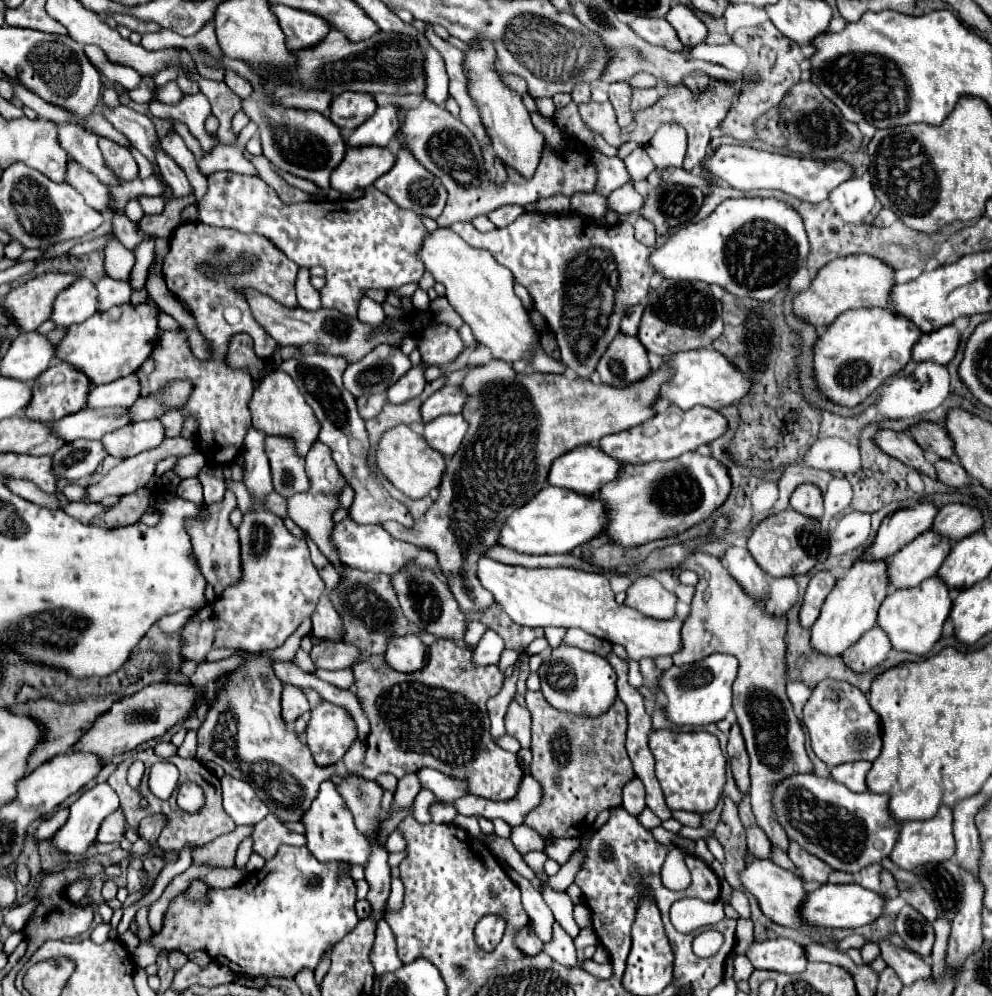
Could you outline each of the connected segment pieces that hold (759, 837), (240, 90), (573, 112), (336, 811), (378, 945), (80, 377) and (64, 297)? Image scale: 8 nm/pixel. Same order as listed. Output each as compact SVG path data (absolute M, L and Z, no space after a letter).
M755 824L755 826L749 826L745 830L747 834L747 850L751 854L755 854L757 858L765 858L769 856L769 848L771 848L771 842L769 838L765 836L765 832L761 832L761 828Z
M227 72L225 74L225 84L239 96L239 98L247 98L249 92L253 92L253 86L249 86L249 80L245 80L241 74L237 72Z
M571 102L567 104L565 108L557 108L557 112L553 114L553 120L555 124L561 128L561 132L565 136L571 136L571 138L577 138L581 142L585 142L587 146L591 146L593 150L605 154L605 156L614 157L617 156L617 148L607 144L601 134L593 132L579 116L579 110L577 110L577 104Z
M325 780L321 784L319 798L311 804L311 810L305 812L303 824L307 828L307 848L317 860L321 860L321 862L337 860L337 862L351 862L351 864L365 866L365 862L369 858L369 842L355 828L353 816L351 816L347 804L343 802L341 794L335 790L335 784L331 780Z
M385 920L377 924L375 944L371 950L371 962L375 966L375 976L381 976L383 972L395 972L403 966L403 962L397 956L397 944L395 936Z
M57 362L33 382L33 398L31 398L31 404L23 410L23 414L39 422L61 420L61 416L67 416L85 408L85 396L89 394L89 388L93 388L93 384L89 384L89 378L83 372L77 372L71 364Z
M81 278L57 296L51 320L59 326L71 326L85 322L95 312L97 312L97 288L87 278Z

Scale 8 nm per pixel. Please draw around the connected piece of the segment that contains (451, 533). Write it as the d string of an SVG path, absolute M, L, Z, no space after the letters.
M491 360L483 366L471 366L461 384L467 394L463 416L469 422L469 430L461 448L449 460L445 478L439 486L437 502L433 502L433 506L427 510L425 520L421 524L415 524L413 528L403 528L397 522L385 522L383 528L397 540L405 540L417 548L429 548L431 552L435 552L441 574L447 580L461 612L485 612L495 600L493 594L485 590L477 580L477 560L483 558L491 546L497 546L501 524L509 518L509 514L521 508L521 504L533 500L533 496L547 484L547 474L555 458L577 446L597 444L603 436L627 430L653 418L661 384L669 382L671 378L673 368L667 362L661 362L661 366L657 370L651 370L645 380L639 380L625 390L607 384L593 384L591 380L569 380L563 374L515 374L511 364L501 360Z

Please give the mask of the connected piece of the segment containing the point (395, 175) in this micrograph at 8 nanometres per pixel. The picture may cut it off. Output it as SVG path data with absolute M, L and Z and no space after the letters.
M399 148L397 154L397 164L385 174L381 176L381 180L375 182L375 188L381 190L383 194L387 194L399 208L405 210L413 210L421 216L429 216L433 220L437 220L445 208L445 200L447 200L447 192L443 188L443 184L429 172L425 172L425 168L405 150Z

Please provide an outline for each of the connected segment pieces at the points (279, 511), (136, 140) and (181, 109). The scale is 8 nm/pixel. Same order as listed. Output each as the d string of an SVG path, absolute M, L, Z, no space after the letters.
M271 492L271 494L267 496L267 508L269 508L273 514L277 514L279 518L287 518L287 504L285 504L285 498L279 496L277 492Z
M101 104L101 114L113 124L113 128L117 128L119 132L123 132L133 146L151 162L155 162L155 152L153 152L153 144L157 140L157 132L151 124L151 120L127 106L117 106L117 108L109 108L105 104Z
M183 94L181 102L177 104L162 104L156 100L149 103L151 114L155 118L163 118L163 120L175 120L181 122L189 128L189 132L199 140L203 154L211 154L213 148L217 146L217 142L209 136L209 132L205 130L203 120L211 114L211 106L207 104L207 98L203 94Z

